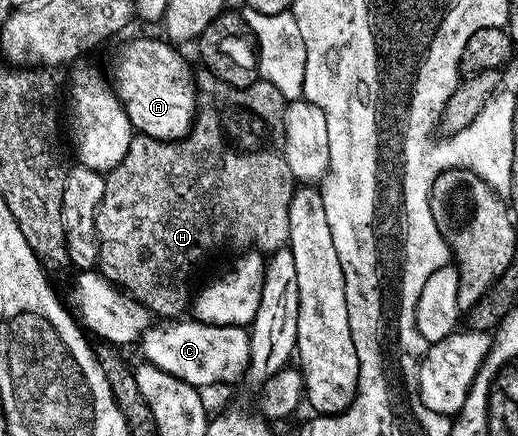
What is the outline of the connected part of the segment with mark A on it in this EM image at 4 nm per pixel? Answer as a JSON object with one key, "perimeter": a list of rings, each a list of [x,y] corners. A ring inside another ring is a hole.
{"perimeter":[[[159,39],[132,40],[121,46],[116,56],[114,91],[139,135],[155,140],[181,140],[196,121],[194,68],[167,39]]]}

